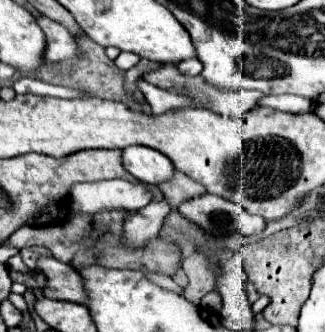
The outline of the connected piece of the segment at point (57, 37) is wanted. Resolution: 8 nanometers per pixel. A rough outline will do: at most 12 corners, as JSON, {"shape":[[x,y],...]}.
{"shape":[[35,16],[47,62],[77,56],[79,46],[65,26]]}

